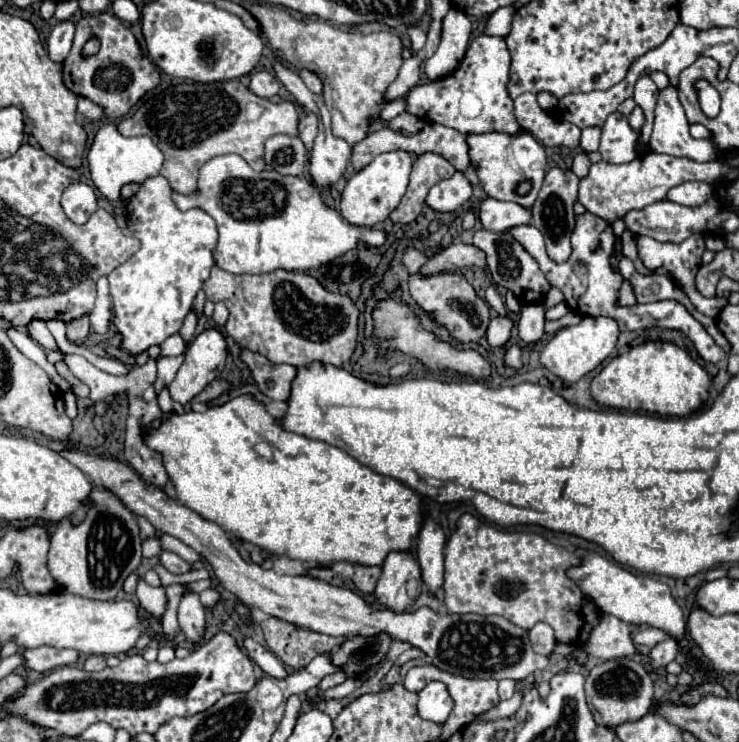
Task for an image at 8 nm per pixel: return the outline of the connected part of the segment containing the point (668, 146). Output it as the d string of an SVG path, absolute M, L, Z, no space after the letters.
M667 86L665 90L659 92L657 96L657 106L655 106L655 126L653 126L653 134L649 140L649 146L653 152L657 154L669 154L669 156L685 156L691 158L695 162L711 162L717 158L717 150L711 144L711 140L695 140L689 134L689 124L683 112L683 106L677 98L677 88L675 86Z

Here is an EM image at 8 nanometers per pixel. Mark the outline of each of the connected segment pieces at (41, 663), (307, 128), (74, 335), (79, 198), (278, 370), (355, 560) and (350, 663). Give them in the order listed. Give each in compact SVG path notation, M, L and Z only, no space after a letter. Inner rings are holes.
M39 646L39 648L23 648L23 666L35 672L49 672L59 666L69 666L75 664L77 652L75 650L57 650L51 646Z
M307 114L301 122L299 122L299 138L305 144L307 150L313 148L313 140L317 136L317 116L315 114Z
M89 316L67 322L67 340L83 340L89 336Z
M77 182L71 184L61 198L61 206L65 216L75 224L85 224L89 216L97 210L97 196L91 186Z
M241 348L239 358L247 364L257 388L265 396L269 396L271 400L287 400L289 386L295 376L295 366L271 364L265 356L259 356L257 352L251 352L247 348Z
M239 396L223 406L211 406L203 414L163 416L161 428L151 430L145 442L163 454L167 474L181 504L205 520L219 524L225 532L277 556L317 562L319 566L331 566L335 562L381 566L389 552L415 552L413 542L425 520L419 494L389 476L379 476L337 446L283 430L265 412L265 406L251 396Z
M385 632L375 636L351 636L339 646L339 650L329 654L329 660L347 678L369 678L387 658L391 644L393 638Z

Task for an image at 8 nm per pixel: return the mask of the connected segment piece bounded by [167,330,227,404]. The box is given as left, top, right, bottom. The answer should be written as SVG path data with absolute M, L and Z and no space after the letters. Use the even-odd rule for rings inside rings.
M205 330L201 332L193 344L187 348L185 352L185 362L181 364L175 380L167 386L171 398L179 404L189 404L207 384L211 384L219 374L221 370L225 368L225 358L227 358L227 346L225 346L225 338L221 332L217 330Z

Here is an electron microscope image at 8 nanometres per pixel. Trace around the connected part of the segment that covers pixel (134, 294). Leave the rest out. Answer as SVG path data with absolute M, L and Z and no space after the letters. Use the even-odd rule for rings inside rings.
M153 176L141 184L135 198L127 204L133 214L127 228L139 238L141 248L107 276L113 302L111 322L123 338L123 348L133 356L181 330L195 294L215 264L211 254L217 240L215 220L199 208L179 212L171 202L171 192L163 176Z

